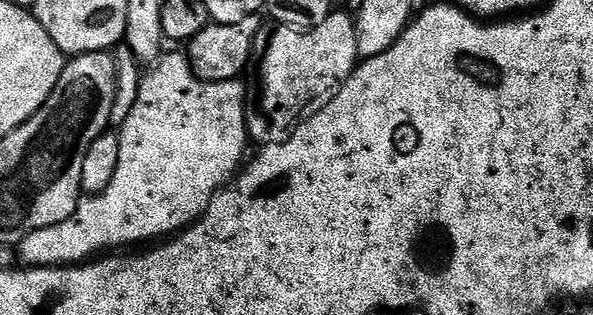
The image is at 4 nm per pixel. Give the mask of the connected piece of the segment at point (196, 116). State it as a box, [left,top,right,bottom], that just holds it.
[16,51,248,269]

